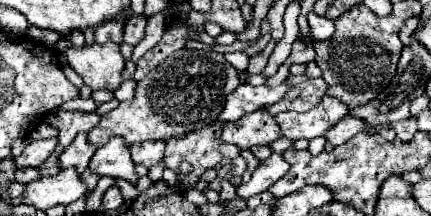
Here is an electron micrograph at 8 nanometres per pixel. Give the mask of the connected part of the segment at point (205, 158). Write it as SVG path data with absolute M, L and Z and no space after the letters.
M216 122L210 128L186 134L182 138L172 138L166 142L166 156L164 162L168 168L178 170L180 158L168 156L168 154L182 154L182 162L188 162L194 170L190 174L180 174L182 188L196 186L200 174L204 174L208 168L214 168L218 162L230 162L240 154L240 150L232 144L224 144L220 140L220 128L222 124Z

